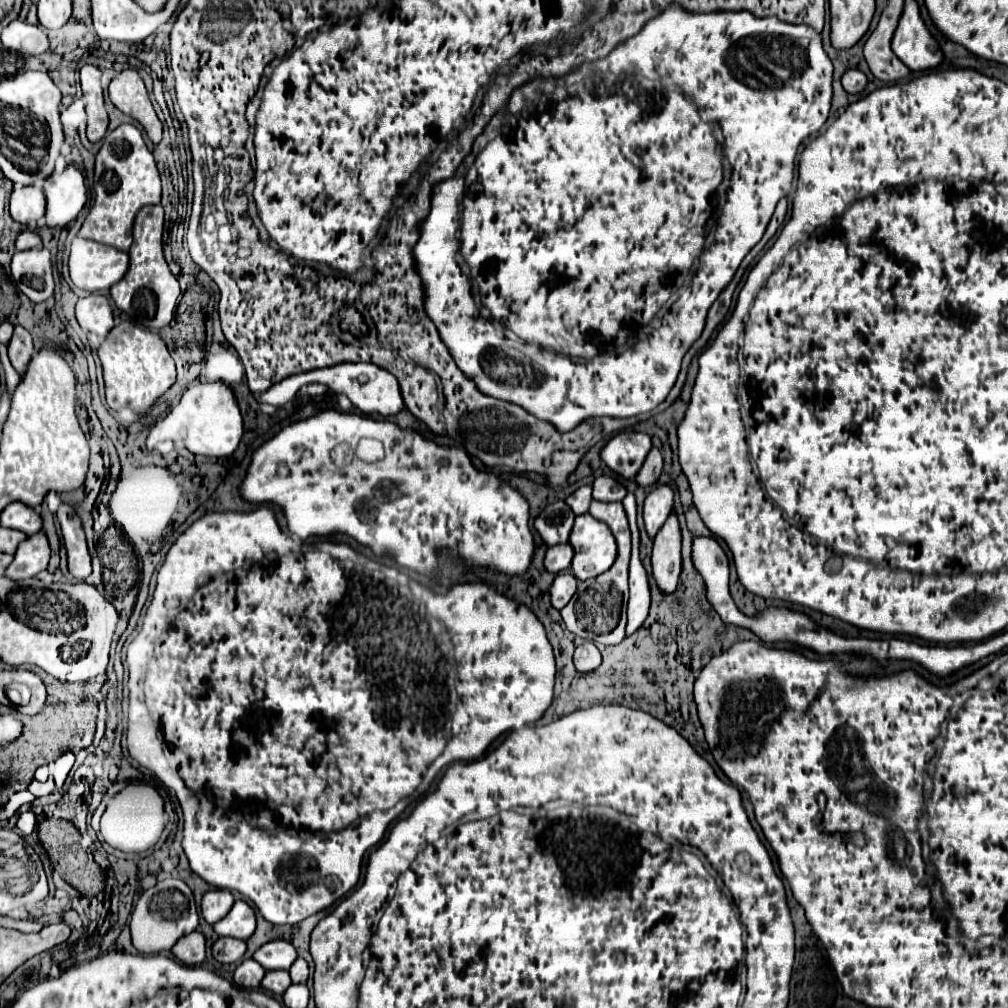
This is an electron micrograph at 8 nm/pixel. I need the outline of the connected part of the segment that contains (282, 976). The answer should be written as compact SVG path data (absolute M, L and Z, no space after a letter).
M285 970L267 972L261 980L261 988L267 992L273 992L277 996L281 996L289 986L291 986L291 978L289 978L289 972L285 972Z

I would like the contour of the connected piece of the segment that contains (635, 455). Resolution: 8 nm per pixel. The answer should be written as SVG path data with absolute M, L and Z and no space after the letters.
M623 432L613 436L601 450L601 460L619 476L635 478L643 466L649 450L651 438L643 432Z

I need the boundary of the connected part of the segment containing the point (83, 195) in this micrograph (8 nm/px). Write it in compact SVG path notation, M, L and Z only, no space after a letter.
M71 162L61 172L53 172L45 184L47 226L65 226L83 210L87 202L87 186L83 170Z

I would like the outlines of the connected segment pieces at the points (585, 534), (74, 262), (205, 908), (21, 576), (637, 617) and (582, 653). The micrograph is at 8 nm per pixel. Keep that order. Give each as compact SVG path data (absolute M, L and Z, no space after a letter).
M581 514L575 518L569 544L575 552L571 570L581 582L603 574L617 558L615 538L609 526L591 518L591 514Z
M75 238L69 256L69 276L85 292L109 290L129 268L127 252L119 252L95 240Z
M209 890L201 902L201 914L207 924L219 922L233 906L235 898L229 890Z
M43 530L27 536L23 542L19 542L13 562L5 570L5 576L9 576L11 580L27 580L31 576L37 576L47 568L49 554L49 540Z
M627 494L623 498L623 506L629 518L629 528L631 528L631 564L629 564L629 608L627 608L627 628L625 636L631 636L647 618L649 612L649 582L647 582L647 572L641 564L639 558L639 530L635 524L637 508L635 508L635 496Z
M585 642L585 644L581 644L581 646L575 650L573 662L575 662L577 672L583 672L583 674L585 674L585 672L593 672L593 670L601 664L601 652L597 650L595 644Z

